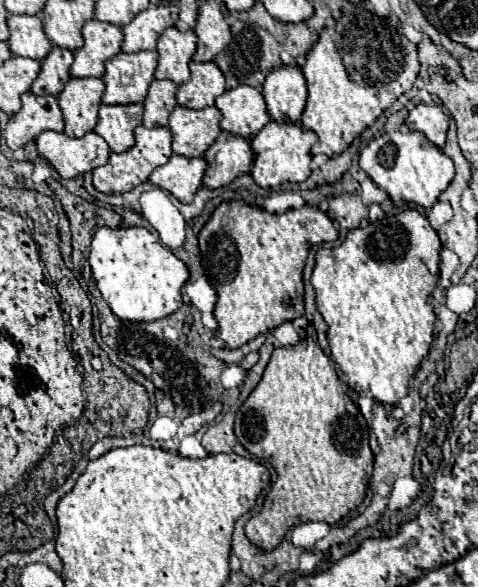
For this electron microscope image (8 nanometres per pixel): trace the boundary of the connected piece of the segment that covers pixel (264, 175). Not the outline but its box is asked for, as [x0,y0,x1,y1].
[250,120,316,188]

